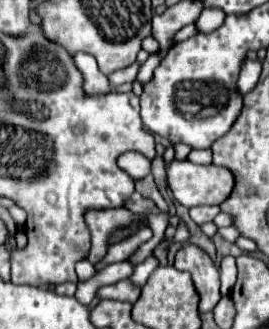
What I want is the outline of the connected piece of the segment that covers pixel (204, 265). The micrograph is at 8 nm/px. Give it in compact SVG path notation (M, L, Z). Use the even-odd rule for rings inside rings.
M185 243L177 255L175 255L175 269L179 271L189 271L195 283L195 289L201 295L201 303L199 303L199 311L207 313L213 311L215 305L221 299L219 293L219 269L217 265L211 261L211 257L197 245Z

